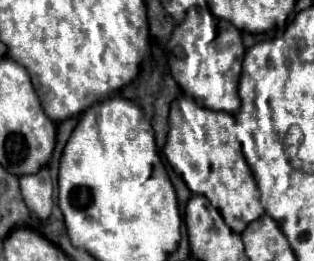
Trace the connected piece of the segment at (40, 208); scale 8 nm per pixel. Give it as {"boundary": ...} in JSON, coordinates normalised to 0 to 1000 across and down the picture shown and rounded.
{"boundary":[[[140,640],[108,670],[70,670],[64,716],[89,801],[108,808],[127,839],[153,839],[172,793],[172,709],[156,651]]]}

